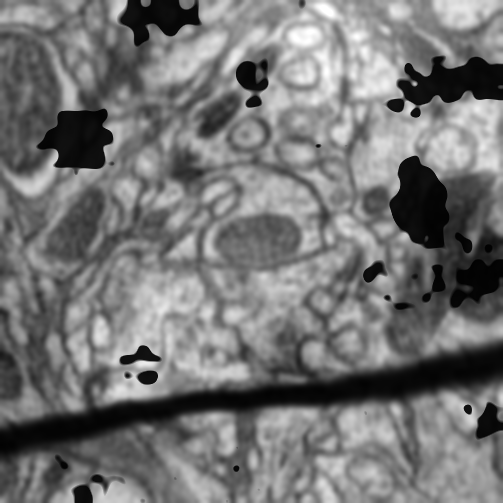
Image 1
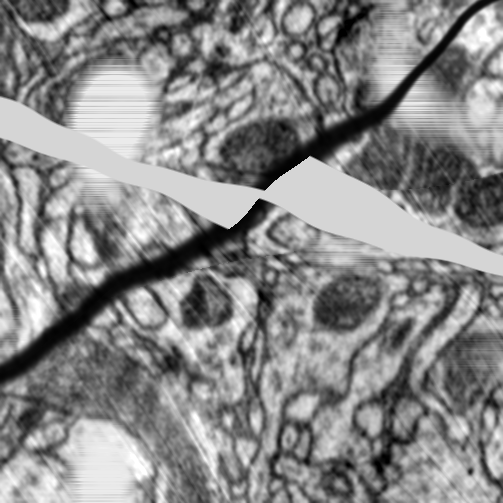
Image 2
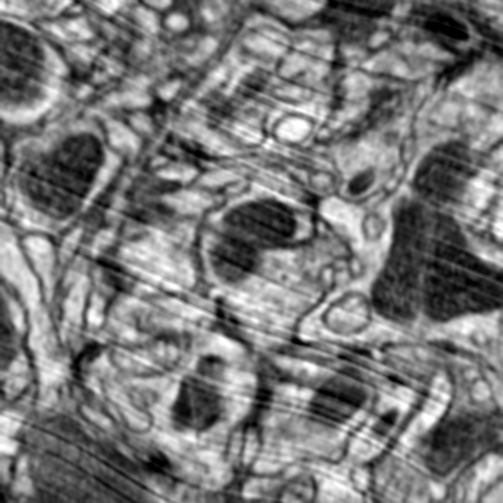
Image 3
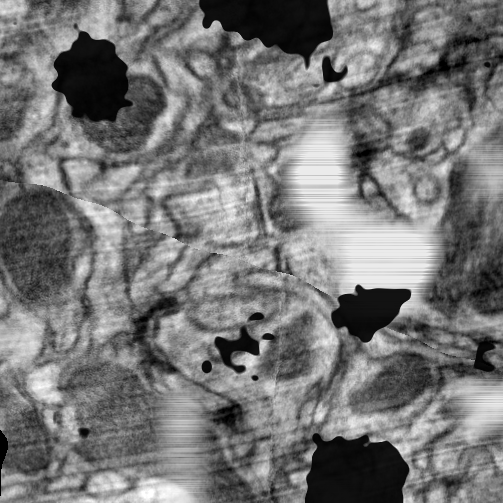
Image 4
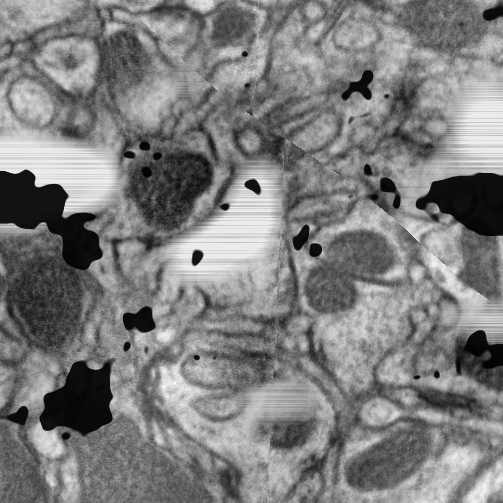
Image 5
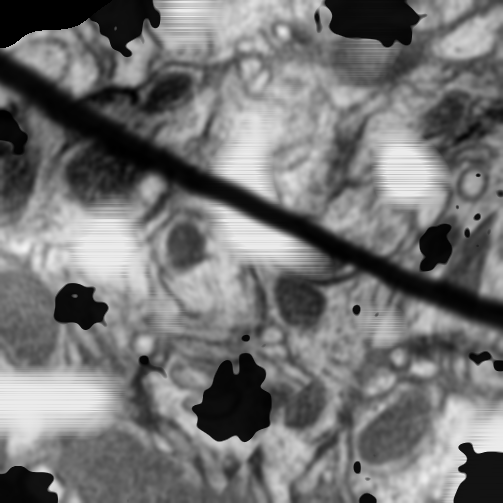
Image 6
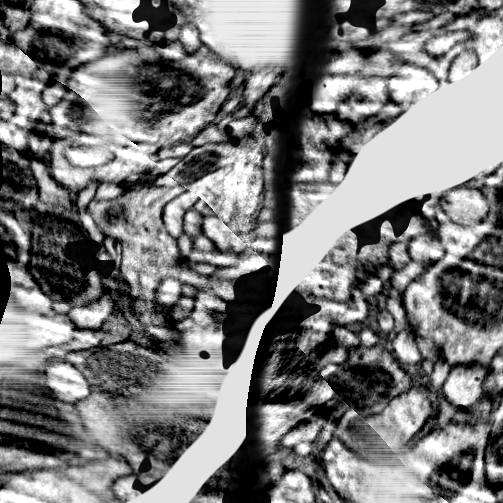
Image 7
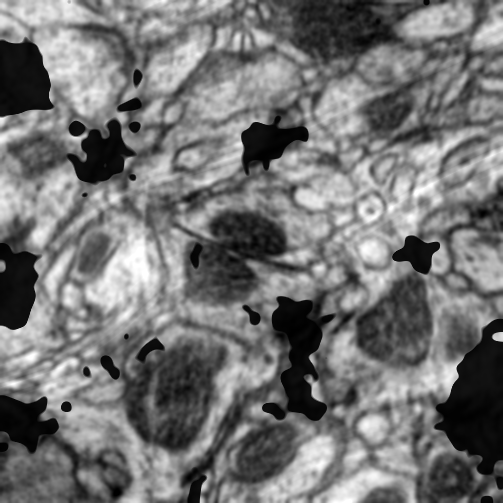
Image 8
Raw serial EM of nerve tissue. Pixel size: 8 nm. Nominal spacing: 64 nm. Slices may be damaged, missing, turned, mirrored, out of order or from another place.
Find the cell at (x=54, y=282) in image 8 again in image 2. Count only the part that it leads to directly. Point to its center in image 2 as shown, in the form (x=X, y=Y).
(x=53, y=240)

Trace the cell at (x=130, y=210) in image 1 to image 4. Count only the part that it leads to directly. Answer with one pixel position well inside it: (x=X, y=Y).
(x=179, y=76)

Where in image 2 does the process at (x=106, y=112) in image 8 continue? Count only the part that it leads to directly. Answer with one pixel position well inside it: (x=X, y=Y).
(x=181, y=44)

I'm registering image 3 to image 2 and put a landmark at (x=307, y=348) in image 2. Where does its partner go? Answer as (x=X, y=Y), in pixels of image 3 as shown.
(x=304, y=431)

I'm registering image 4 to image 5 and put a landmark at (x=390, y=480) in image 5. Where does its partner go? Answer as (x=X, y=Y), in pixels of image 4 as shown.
(x=391, y=406)

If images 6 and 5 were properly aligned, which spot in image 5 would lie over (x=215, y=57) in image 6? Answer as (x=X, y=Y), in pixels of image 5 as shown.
(x=280, y=0)

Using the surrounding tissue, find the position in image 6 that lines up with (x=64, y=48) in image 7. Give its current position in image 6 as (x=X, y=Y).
(x=40, y=149)

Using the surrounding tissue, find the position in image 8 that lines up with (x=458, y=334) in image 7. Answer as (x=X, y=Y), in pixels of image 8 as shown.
(x=373, y=375)

